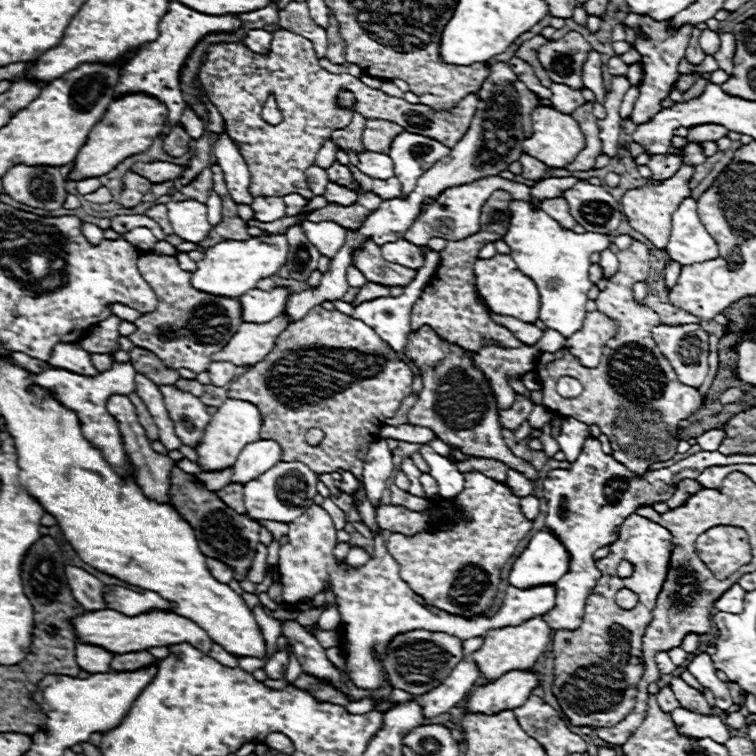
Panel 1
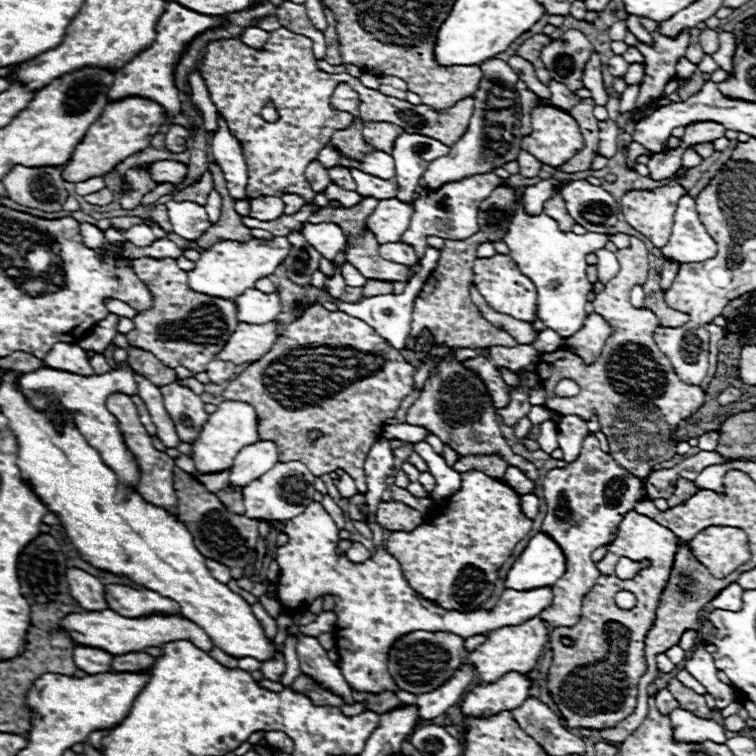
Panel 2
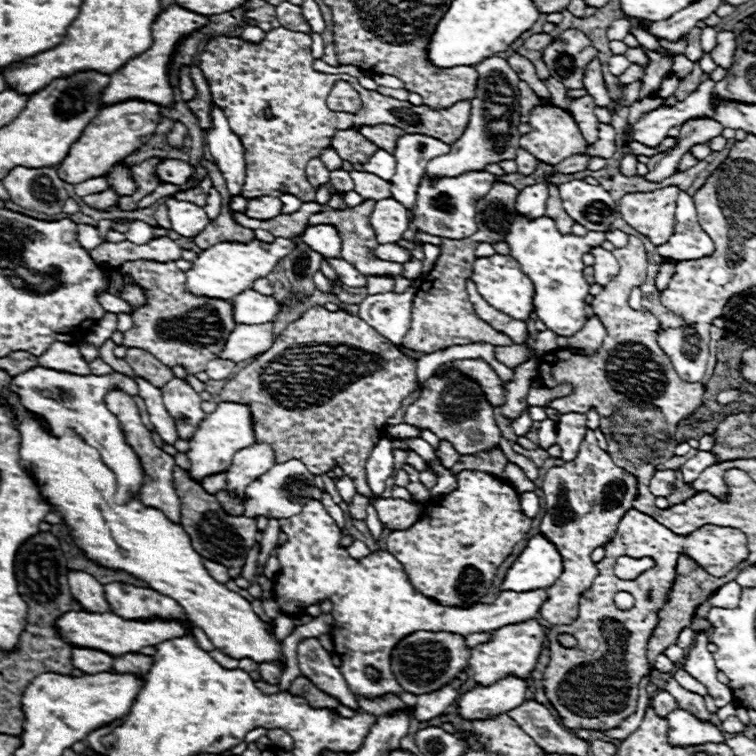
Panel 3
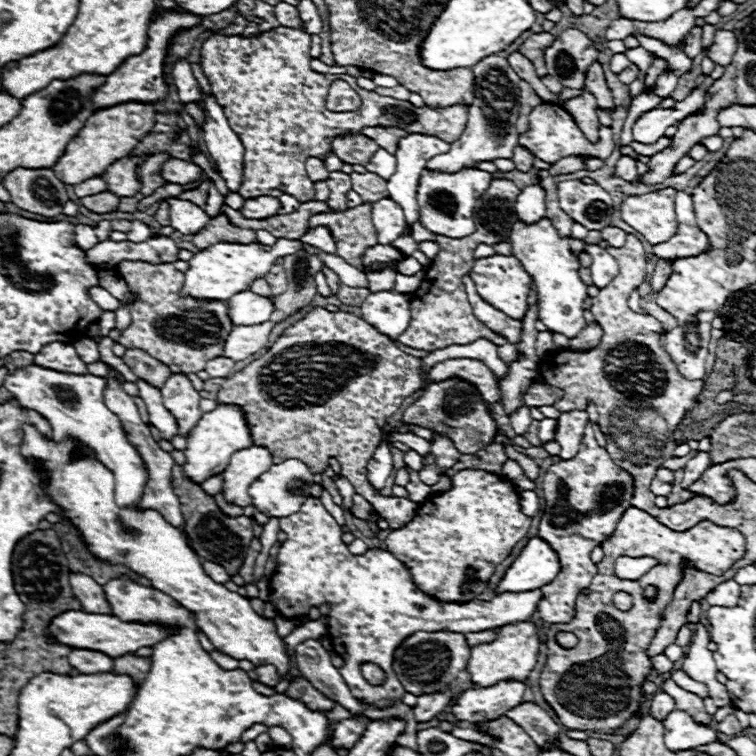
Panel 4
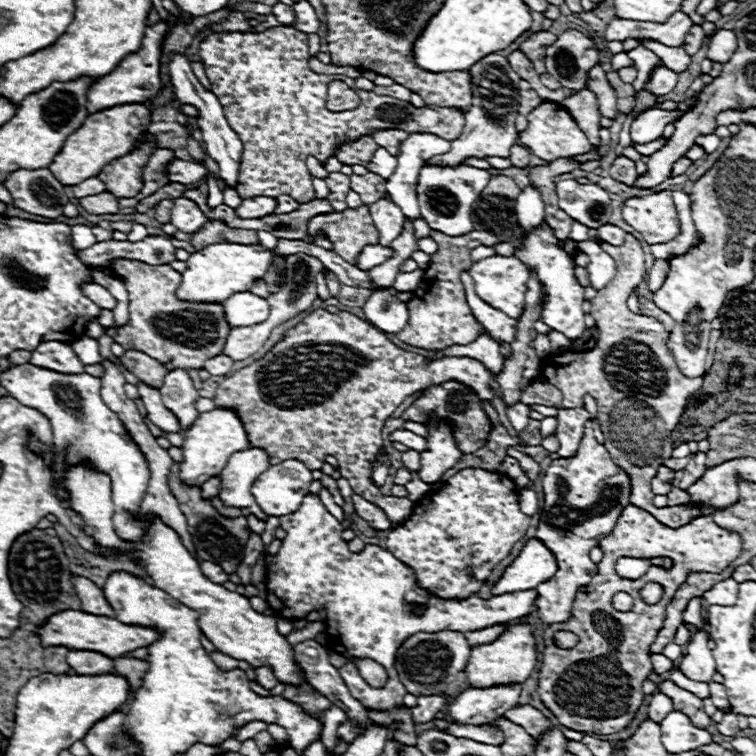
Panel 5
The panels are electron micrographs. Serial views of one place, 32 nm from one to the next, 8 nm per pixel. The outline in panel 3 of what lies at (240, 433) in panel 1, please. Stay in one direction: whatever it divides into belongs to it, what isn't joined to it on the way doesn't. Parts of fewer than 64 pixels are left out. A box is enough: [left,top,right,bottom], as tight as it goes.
[186,402,254,482]

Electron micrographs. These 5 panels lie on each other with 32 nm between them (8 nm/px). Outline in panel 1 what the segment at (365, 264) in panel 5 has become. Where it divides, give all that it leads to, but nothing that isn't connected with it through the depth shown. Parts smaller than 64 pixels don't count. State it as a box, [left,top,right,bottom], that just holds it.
[380,240,424,270]

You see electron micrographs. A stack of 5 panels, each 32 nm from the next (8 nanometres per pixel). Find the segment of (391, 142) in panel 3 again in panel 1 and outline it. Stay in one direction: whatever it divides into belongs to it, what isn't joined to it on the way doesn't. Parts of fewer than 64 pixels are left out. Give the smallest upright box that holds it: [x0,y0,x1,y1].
[362,120,404,154]

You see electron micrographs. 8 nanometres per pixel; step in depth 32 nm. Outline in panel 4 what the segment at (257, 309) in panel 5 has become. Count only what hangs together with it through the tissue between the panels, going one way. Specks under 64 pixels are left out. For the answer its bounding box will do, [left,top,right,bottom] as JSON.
[226,290,272,326]

